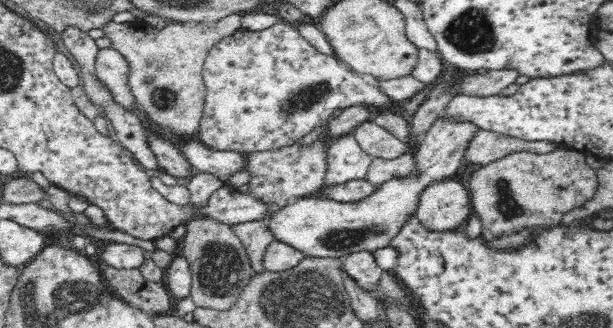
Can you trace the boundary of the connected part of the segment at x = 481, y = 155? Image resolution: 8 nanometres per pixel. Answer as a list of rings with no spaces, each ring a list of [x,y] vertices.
[[[480,130],[471,139],[463,159],[484,166],[492,161],[501,159],[501,157],[505,157],[505,155],[517,153],[517,151],[538,153],[541,156],[541,153],[551,153],[555,149],[556,144],[550,141],[528,142],[497,132]]]

